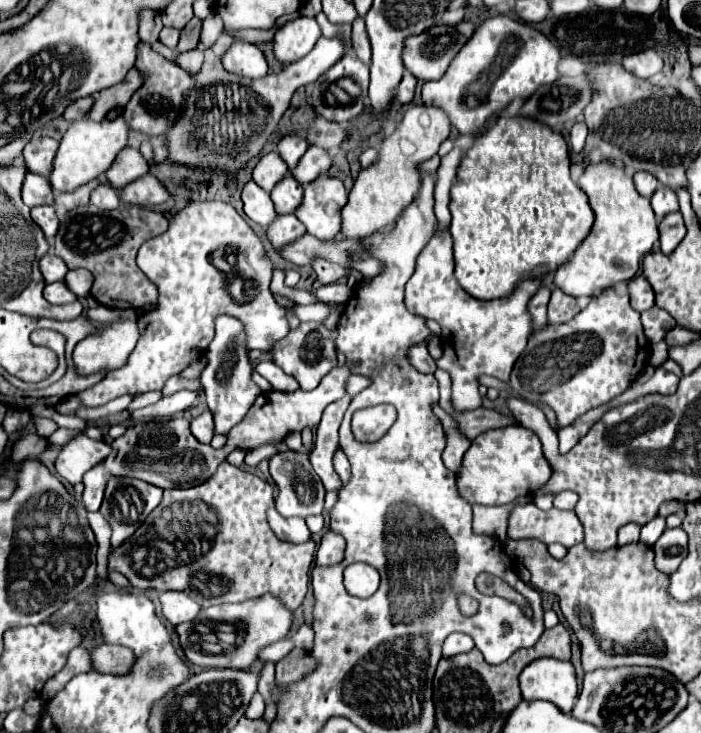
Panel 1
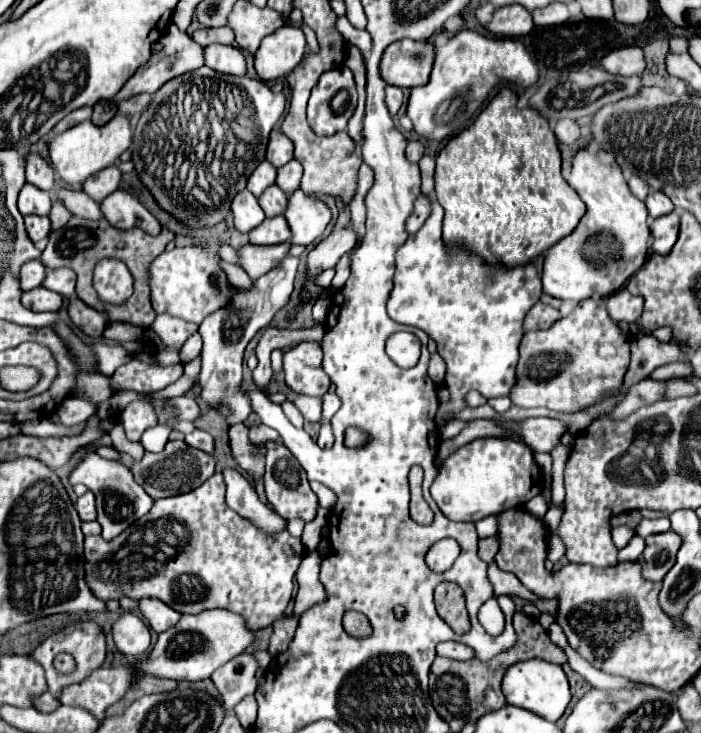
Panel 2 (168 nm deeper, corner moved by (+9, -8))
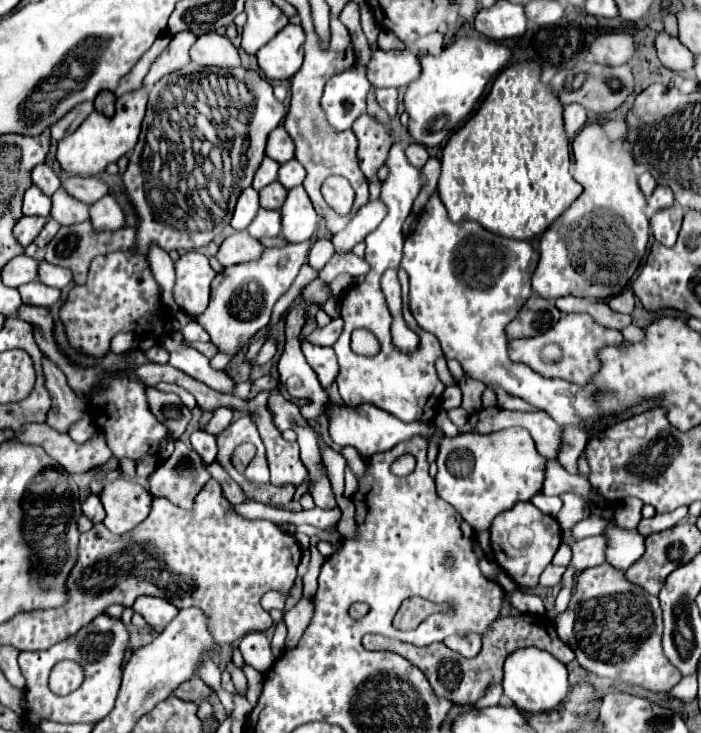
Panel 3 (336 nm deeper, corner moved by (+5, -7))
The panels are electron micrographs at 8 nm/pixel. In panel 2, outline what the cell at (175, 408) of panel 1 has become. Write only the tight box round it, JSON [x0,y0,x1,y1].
[118,401,158,443]

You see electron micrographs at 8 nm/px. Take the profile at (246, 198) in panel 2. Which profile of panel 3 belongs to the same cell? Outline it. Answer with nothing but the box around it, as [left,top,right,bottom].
[232,188,260,230]

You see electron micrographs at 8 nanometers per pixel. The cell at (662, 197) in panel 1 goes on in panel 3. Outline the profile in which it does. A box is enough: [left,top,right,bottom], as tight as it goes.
[648,186,674,212]

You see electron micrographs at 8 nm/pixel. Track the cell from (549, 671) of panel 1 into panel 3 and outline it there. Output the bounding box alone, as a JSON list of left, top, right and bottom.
[502,648,570,714]

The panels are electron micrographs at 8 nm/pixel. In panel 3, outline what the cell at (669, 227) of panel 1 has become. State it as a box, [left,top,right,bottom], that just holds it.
[650,204,684,248]

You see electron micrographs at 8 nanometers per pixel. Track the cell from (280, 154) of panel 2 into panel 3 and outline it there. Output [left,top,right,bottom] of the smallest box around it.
[266,126,294,164]

